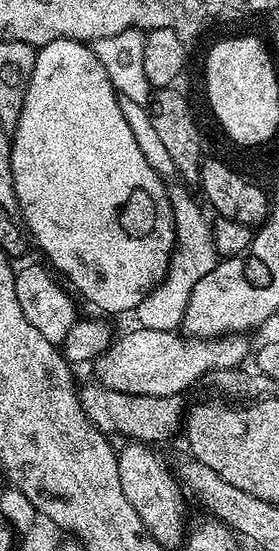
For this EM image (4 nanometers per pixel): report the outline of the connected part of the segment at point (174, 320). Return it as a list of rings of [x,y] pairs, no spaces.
[[[179,187],[168,188],[168,197],[172,203],[172,217],[176,227],[176,246],[172,249],[168,273],[164,276],[163,282],[147,292],[142,302],[138,302],[138,306],[134,309],[135,323],[146,330],[177,331],[184,321],[186,302],[190,300],[190,290],[194,290],[194,285],[203,276],[210,274],[210,270],[214,270],[214,266],[218,263],[209,213],[202,207],[199,199],[196,201],[188,194],[187,187]]]

